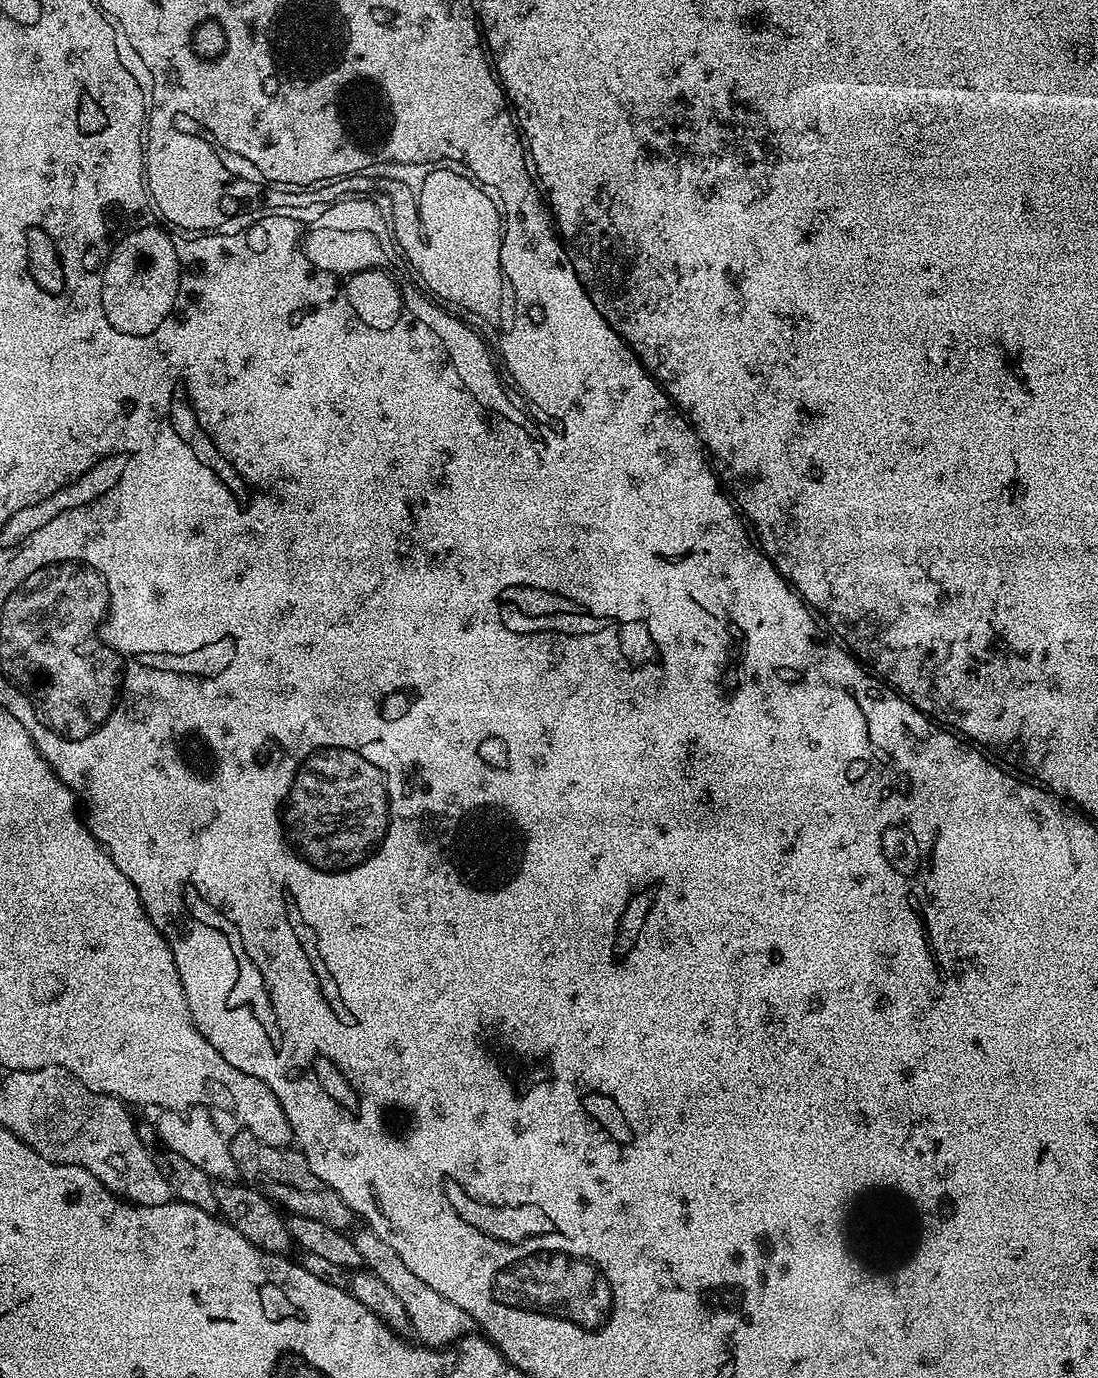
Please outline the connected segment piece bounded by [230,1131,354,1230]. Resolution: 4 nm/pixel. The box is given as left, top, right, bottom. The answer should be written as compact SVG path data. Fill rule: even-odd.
M237 1132L230 1140L234 1162L237 1163L239 1179L249 1184L251 1188L257 1188L273 1205L279 1206L285 1213L302 1218L312 1218L315 1221L324 1222L328 1226L348 1230L353 1227L354 1214L338 1198L314 1170L310 1170L310 1162L304 1157L304 1153L295 1147L279 1148L262 1142L254 1134Z

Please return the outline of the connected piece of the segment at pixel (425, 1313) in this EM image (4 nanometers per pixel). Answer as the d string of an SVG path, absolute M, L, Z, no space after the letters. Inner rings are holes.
M364 1226L361 1229L361 1232L353 1231L351 1238L361 1255L363 1267L367 1271L378 1274L378 1278L382 1278L382 1282L386 1282L386 1287L393 1294L398 1294L402 1306L406 1306L406 1314L410 1314L415 1339L421 1345L443 1350L448 1345L461 1340L463 1336L473 1335L474 1325L470 1314L466 1314L466 1310L454 1306L454 1302L442 1298L442 1294L438 1294L438 1290L426 1286L426 1282L422 1282L422 1278L417 1278L406 1267L406 1262L402 1262L401 1256L395 1252L394 1246L390 1246L390 1242L386 1242L383 1238L378 1238L378 1234L373 1228Z

